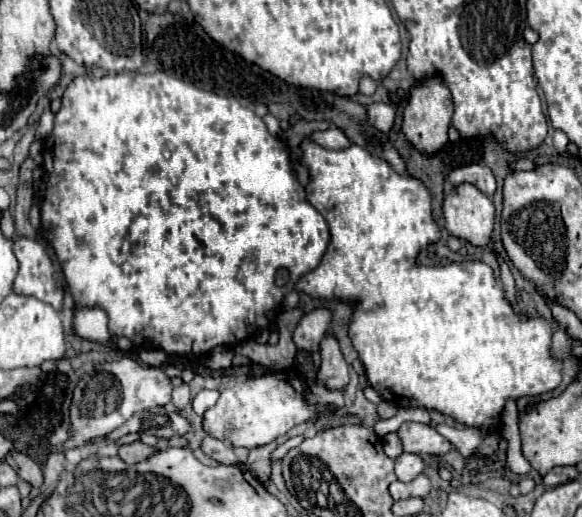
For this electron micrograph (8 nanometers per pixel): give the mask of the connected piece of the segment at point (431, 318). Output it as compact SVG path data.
M309 137L303 139L301 143L301 151L303 151L303 165L309 169L311 181L307 185L307 201L319 209L319 213L325 217L329 231L331 231L331 241L329 247L319 263L317 269L313 269L311 273L303 275L295 289L307 293L309 297L319 297L325 301L333 301L333 299L341 299L351 303L353 311L351 311L351 321L349 321L349 337L353 347L359 353L359 359L365 367L365 375L369 385L389 403L393 405L403 405L403 407L423 407L427 411L439 411L443 415L453 417L457 423L463 423L467 427L475 427L481 429L485 435L495 435L497 431L501 431L501 413L505 409L505 403L509 399L519 399L519 397L531 397L531 395L543 395L553 391L561 379L563 379L563 363L561 359L557 359L551 353L551 337L553 337L553 329L551 323L543 317L537 319L521 319L519 313L515 313L515 309L511 307L511 303L505 299L505 291L503 285L499 285L499 281L493 275L493 269L489 265L485 265L483 261L464 261L451 262L446 265L425 266L419 265L417 257L421 247L427 246L427 243L437 243L441 237L441 227L433 221L431 215L431 193L429 189L423 185L423 181L419 181L417 177L411 175L399 175L393 171L393 167L383 161L381 157L371 155L367 149L359 147L359 145L351 145L347 149L341 151L333 151L333 149L325 149L321 145L317 145L315 141L311 141Z

